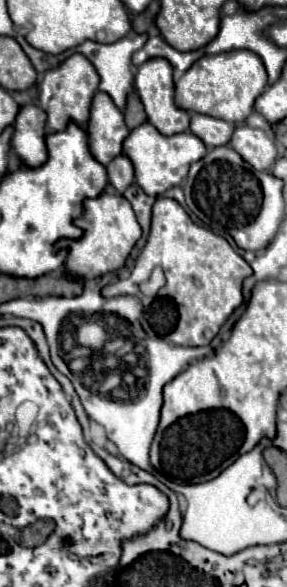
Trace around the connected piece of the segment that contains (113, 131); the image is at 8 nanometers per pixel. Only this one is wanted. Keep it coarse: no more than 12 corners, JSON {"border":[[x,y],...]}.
{"border":[[94,95],[86,133],[98,163],[122,153],[130,131],[110,95]]}

